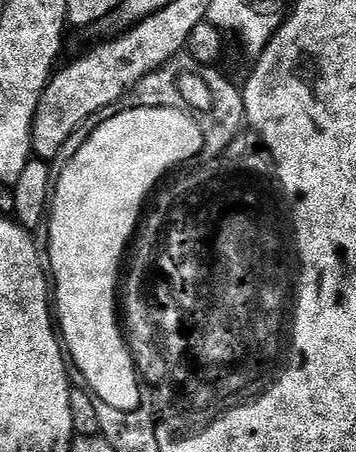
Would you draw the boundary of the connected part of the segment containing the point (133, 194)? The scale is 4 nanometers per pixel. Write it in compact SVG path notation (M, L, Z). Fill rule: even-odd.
M154 104L130 107L124 112L123 109L116 111L113 118L97 125L93 134L89 134L77 150L77 154L71 156L64 168L58 169L49 201L47 248L45 244L45 256L53 277L53 308L57 313L57 328L66 355L74 371L76 368L83 375L89 399L99 400L111 410L125 414L139 412L135 406L137 376L139 380L143 378L137 366L137 358L133 366L131 352L123 350L113 322L113 276L119 248L122 248L123 240L127 240L127 232L131 231L131 225L135 223L139 201L143 199L143 192L151 187L151 180L159 180L159 172L163 172L167 164L175 164L175 160L183 160L183 156L191 156L191 152L203 148L203 132L199 129L198 119L190 111L179 106L161 108Z

